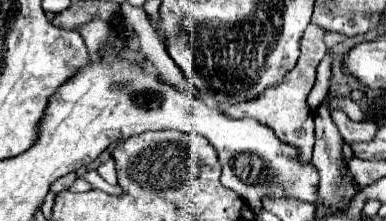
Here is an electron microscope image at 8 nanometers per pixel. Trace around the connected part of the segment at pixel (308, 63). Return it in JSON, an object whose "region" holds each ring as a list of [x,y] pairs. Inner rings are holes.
{"region":[[[309,24],[307,30],[303,32],[303,38],[301,38],[301,48],[299,48],[301,56],[299,56],[295,68],[285,72],[285,80],[281,80],[281,84],[269,86],[267,92],[261,92],[261,96],[249,100],[249,102],[231,104],[229,108],[225,108],[225,114],[231,118],[249,116],[249,118],[259,120],[267,128],[271,128],[281,142],[297,148],[301,164],[305,164],[305,162],[311,164],[311,156],[313,156],[315,132],[313,132],[313,112],[307,106],[307,96],[315,84],[315,68],[327,52],[327,46],[325,46],[327,34],[329,32],[325,32],[325,28],[313,28],[313,24]]]}

